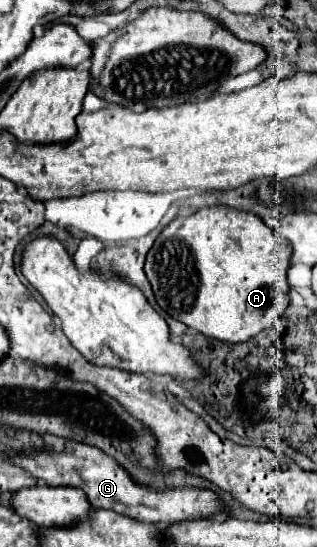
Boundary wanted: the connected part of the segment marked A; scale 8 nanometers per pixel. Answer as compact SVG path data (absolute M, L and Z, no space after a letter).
M212 205L212 207L204 207L200 209L198 213L190 215L190 217L176 217L160 235L158 239L154 241L154 245L150 247L148 255L146 255L146 265L144 265L144 271L146 271L146 277L152 285L152 291L154 291L154 297L156 297L156 303L162 307L162 311L166 311L168 315L172 315L176 321L184 323L186 327L202 333L204 337L212 337L212 339L218 339L218 341L224 341L224 343L244 343L252 337L256 337L260 331L264 331L266 327L270 327L288 307L288 279L286 279L286 273L288 273L288 257L290 257L290 245L276 233L272 231L260 217L252 215L252 213L244 213L244 211L234 211L234 209L228 209L224 205Z

